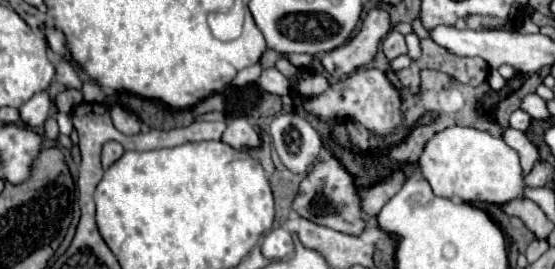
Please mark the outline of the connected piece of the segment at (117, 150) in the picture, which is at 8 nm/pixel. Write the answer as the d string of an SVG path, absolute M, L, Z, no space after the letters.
M107 142L103 146L103 168L107 170L115 160L119 160L123 156L123 146L119 142Z

